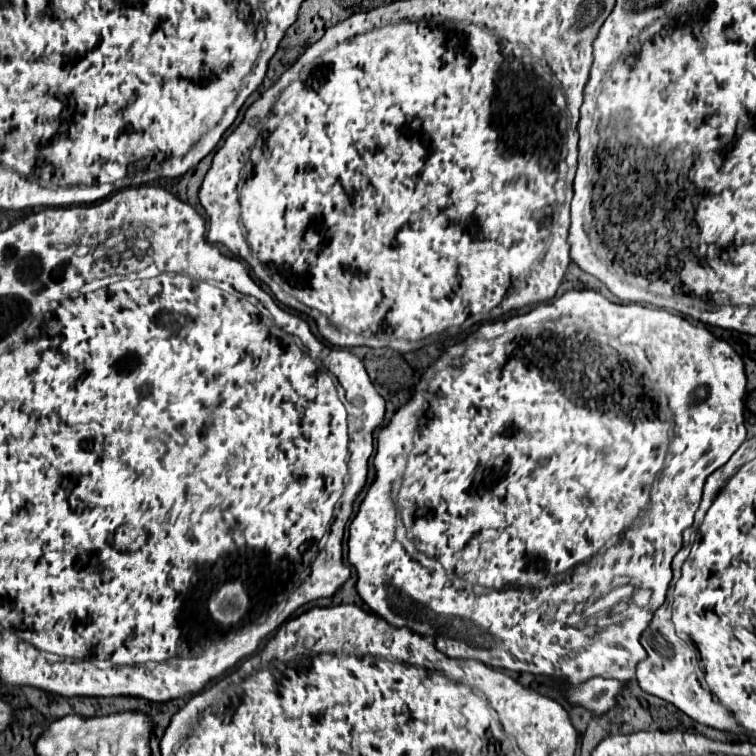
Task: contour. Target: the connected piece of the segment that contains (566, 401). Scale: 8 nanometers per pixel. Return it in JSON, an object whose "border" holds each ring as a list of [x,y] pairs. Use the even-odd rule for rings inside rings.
{"border":[[[568,290],[564,296],[556,298],[556,300],[550,302],[550,304],[541,303],[530,312],[513,316],[507,320],[505,329],[508,332],[500,334],[500,338],[490,338],[490,340],[488,340],[488,338],[476,338],[473,339],[472,343],[468,342],[468,337],[477,337],[478,329],[482,325],[490,323],[495,322],[486,322],[476,326],[467,333],[465,338],[462,337],[453,346],[444,349],[440,357],[428,367],[420,377],[418,383],[414,385],[413,397],[406,404],[400,406],[399,410],[394,412],[390,424],[380,426],[380,428],[376,430],[376,432],[378,432],[378,444],[376,444],[376,456],[374,456],[374,482],[370,484],[366,496],[362,498],[360,508],[358,508],[358,514],[354,516],[354,520],[352,520],[352,524],[350,524],[350,530],[348,530],[348,532],[350,532],[350,536],[348,536],[348,562],[356,568],[356,574],[358,574],[356,590],[358,590],[360,598],[370,606],[370,610],[372,610],[376,616],[388,620],[388,622],[394,624],[394,626],[408,626],[408,628],[410,628],[412,632],[416,632],[416,634],[434,636],[434,646],[436,646],[440,652],[444,652],[446,656],[450,656],[450,658],[480,660],[482,664],[492,666],[492,668],[504,668],[504,670],[512,670],[512,672],[528,672],[528,674],[548,676],[548,678],[564,678],[564,680],[570,682],[570,684],[582,684],[582,682],[586,682],[586,680],[590,680],[590,678],[596,678],[596,676],[614,678],[614,680],[620,680],[620,682],[628,682],[628,680],[632,680],[634,674],[636,674],[636,664],[646,658],[646,650],[644,650],[642,644],[640,644],[640,636],[642,636],[642,632],[648,628],[648,624],[650,624],[650,620],[652,620],[656,608],[666,600],[666,592],[668,592],[668,586],[670,586],[670,580],[672,580],[670,562],[672,562],[672,558],[676,556],[676,552],[682,548],[682,532],[684,532],[688,526],[692,526],[692,522],[694,522],[694,514],[696,514],[696,510],[698,510],[698,506],[700,506],[704,482],[706,482],[706,478],[708,478],[714,470],[718,470],[720,466],[724,466],[724,464],[730,460],[730,456],[734,454],[734,450],[740,448],[740,444],[746,440],[744,406],[740,406],[740,398],[746,398],[746,384],[748,384],[746,372],[744,372],[744,362],[742,362],[742,358],[736,354],[736,350],[734,350],[728,342],[718,340],[718,338],[716,338],[710,330],[706,330],[704,326],[694,326],[694,324],[690,324],[686,318],[682,318],[682,316],[678,316],[678,314],[670,314],[670,312],[660,310],[660,308],[646,308],[646,306],[642,306],[642,304],[614,304],[614,302],[610,302],[608,298],[604,298],[604,296],[602,296],[600,292],[596,292],[596,290]],[[672,410],[674,410],[674,414],[676,414],[676,436],[674,436],[672,442],[670,442]],[[394,494],[398,494],[398,510],[397,507],[394,506],[394,502],[392,502],[392,500],[394,500]],[[398,520],[404,522],[404,528],[408,530],[408,538],[414,540],[416,548],[418,548],[422,554],[426,554],[428,558],[436,558],[436,560],[442,564],[442,568],[446,570],[444,574],[436,574],[434,570],[428,570],[428,568],[420,566],[418,562],[410,560],[410,556],[406,554],[403,545],[396,540],[396,523]],[[618,534],[624,534],[622,540],[620,540],[616,546],[612,546],[610,550],[606,550],[606,548],[604,548],[606,542],[608,542],[612,536],[618,536]],[[588,558],[592,558],[592,578],[570,578],[566,584],[554,584],[554,586],[548,586],[546,590],[538,590],[538,588],[510,588],[510,586],[538,586],[538,582],[540,582],[544,576],[548,576],[548,574],[550,574],[550,576],[558,576],[558,574],[564,574],[564,572],[568,572],[568,570],[574,570],[576,566],[584,564]],[[612,576],[630,576],[630,584],[634,584],[636,588],[650,590],[650,592],[652,592],[650,604],[644,606],[644,608],[630,608],[628,612],[622,612],[622,614],[618,614],[618,618],[614,618],[614,620],[618,620],[618,622],[608,622],[606,626],[598,626],[596,620],[594,620],[594,624],[586,624],[586,622],[580,618],[580,614],[576,612],[576,602],[588,598],[590,594],[594,594],[594,592],[598,592],[598,590],[606,590],[606,584],[612,584]]]}

